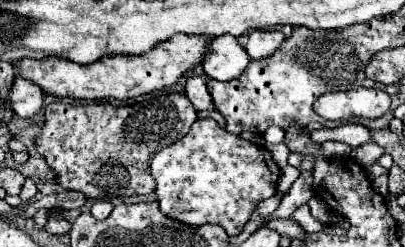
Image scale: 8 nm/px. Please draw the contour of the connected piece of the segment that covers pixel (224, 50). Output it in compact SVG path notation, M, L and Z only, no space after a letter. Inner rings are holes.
M233 35L215 37L209 43L209 51L203 61L203 71L207 77L217 81L233 81L241 77L249 61L251 59L247 51L239 45L237 37Z

